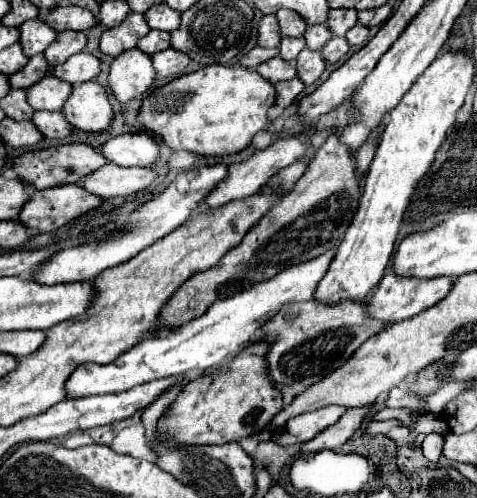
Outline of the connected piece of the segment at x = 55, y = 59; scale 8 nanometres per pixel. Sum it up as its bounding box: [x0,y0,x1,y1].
[44,31,86,65]

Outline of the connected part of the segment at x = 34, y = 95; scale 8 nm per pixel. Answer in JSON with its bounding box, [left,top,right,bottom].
[26,75,72,111]

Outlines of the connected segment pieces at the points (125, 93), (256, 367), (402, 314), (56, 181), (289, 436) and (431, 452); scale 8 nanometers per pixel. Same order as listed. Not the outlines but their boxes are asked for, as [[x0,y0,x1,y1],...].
[[108,49,156,103],[158,343,282,445],[368,273,454,325],[12,143,106,189],[272,407,346,445],[422,435,444,463]]

